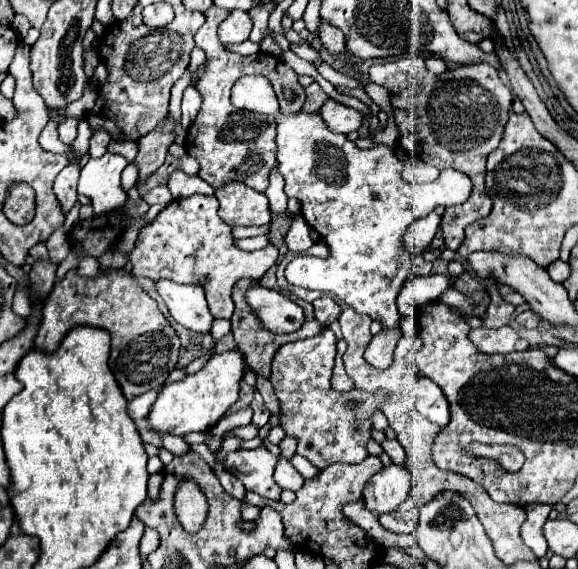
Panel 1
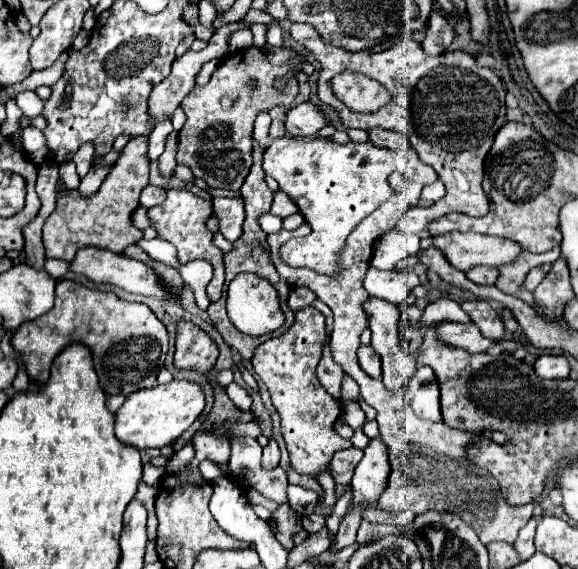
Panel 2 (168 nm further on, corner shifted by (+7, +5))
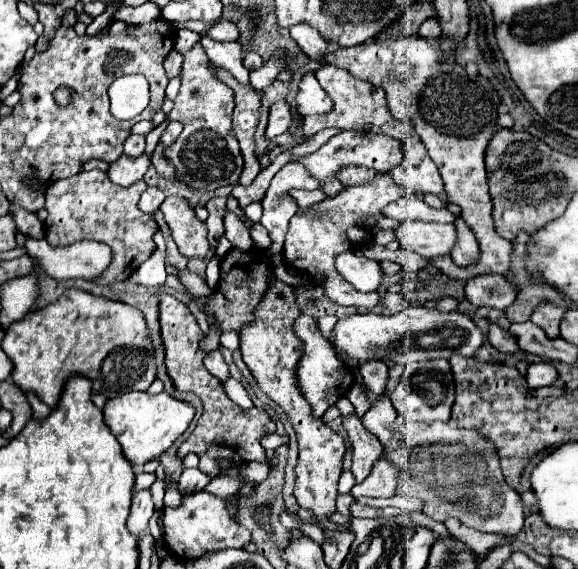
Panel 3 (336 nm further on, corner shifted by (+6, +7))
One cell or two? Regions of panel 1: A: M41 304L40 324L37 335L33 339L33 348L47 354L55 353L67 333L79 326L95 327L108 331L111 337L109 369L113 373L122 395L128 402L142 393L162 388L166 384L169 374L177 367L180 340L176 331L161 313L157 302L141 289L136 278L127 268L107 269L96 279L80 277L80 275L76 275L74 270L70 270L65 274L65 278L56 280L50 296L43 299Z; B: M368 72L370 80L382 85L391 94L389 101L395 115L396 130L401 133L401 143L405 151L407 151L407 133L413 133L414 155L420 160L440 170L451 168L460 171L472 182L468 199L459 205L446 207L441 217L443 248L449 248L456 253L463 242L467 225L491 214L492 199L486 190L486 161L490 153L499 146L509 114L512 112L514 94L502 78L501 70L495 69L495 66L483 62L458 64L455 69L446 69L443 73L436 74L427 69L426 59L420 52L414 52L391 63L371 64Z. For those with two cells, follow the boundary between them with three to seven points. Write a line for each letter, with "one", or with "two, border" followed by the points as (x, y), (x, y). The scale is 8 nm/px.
A: one
B: one

